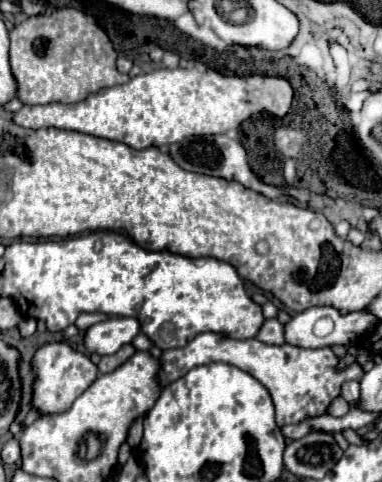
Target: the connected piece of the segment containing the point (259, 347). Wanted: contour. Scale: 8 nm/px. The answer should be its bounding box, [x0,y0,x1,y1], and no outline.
[157,332,363,426]

